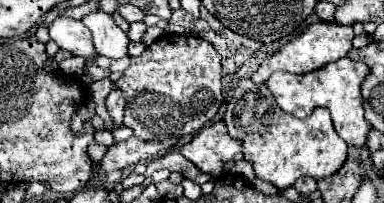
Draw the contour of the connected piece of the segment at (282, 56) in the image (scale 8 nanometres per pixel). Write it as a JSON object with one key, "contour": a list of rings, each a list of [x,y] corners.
{"contour":[[[315,22],[311,26],[307,26],[307,30],[303,34],[299,34],[297,38],[293,38],[287,46],[283,46],[279,52],[271,54],[269,58],[263,60],[263,64],[259,66],[259,70],[251,76],[255,84],[265,82],[275,70],[287,70],[293,74],[307,74],[307,72],[315,72],[323,66],[327,66],[329,62],[335,62],[339,58],[345,58],[347,52],[351,50],[351,40],[353,40],[353,28],[351,26],[341,26],[341,24],[331,24],[331,22]]]}

